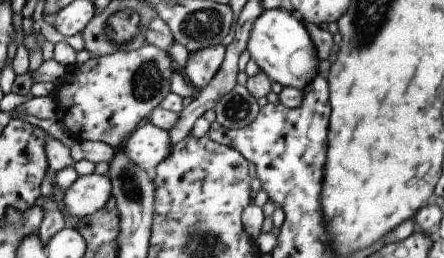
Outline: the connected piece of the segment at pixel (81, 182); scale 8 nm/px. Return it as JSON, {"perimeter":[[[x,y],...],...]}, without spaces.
{"perimeter":[[[94,172],[79,177],[62,195],[67,212],[83,218],[105,207],[111,196],[111,179]]]}

